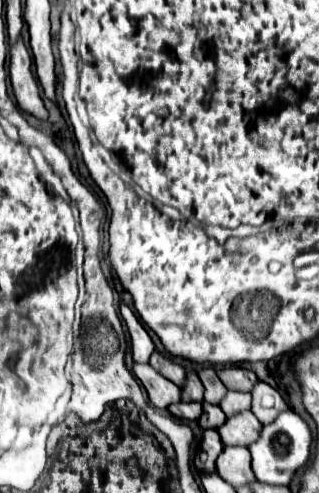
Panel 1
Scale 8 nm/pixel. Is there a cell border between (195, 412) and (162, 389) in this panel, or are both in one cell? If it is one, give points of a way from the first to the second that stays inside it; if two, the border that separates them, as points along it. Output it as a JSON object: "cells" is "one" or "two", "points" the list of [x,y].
{"cells":"two","points":[[168,411],[168,407],[172,405],[172,403],[179,403],[182,401]]}

